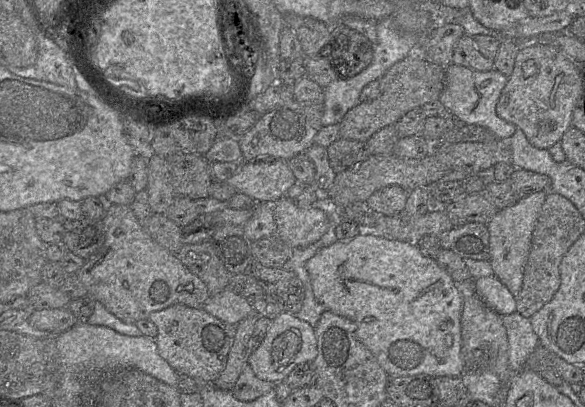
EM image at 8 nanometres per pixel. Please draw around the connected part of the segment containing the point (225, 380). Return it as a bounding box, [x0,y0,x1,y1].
[212,316,258,390]

